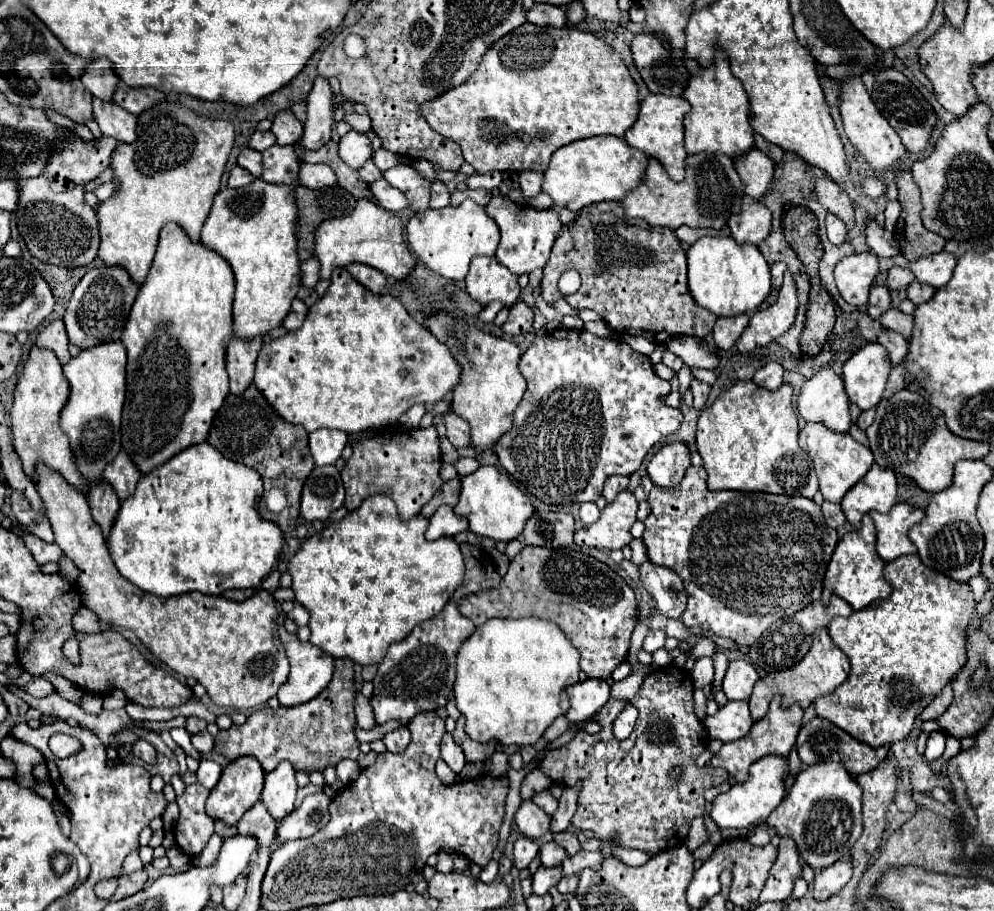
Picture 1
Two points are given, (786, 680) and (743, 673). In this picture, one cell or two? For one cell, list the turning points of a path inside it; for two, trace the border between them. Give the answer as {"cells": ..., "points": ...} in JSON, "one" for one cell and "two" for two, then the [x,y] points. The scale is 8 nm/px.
{"cells":"two","points":[[748,700],[751,698],[752,690],[755,686],[755,683],[761,678],[762,675]]}

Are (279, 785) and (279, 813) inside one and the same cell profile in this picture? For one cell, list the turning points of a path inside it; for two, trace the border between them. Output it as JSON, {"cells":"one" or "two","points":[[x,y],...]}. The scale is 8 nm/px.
{"cells":"one","points":[[281,798]]}

